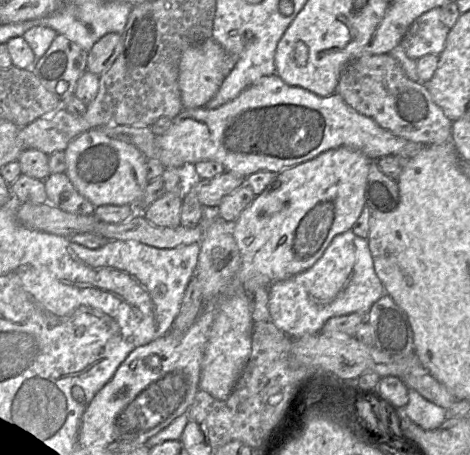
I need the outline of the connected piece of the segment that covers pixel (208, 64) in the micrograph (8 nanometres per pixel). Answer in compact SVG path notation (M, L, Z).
M213 38L186 49L179 63L178 83L184 109L204 107L217 93L226 76L223 62L227 52Z

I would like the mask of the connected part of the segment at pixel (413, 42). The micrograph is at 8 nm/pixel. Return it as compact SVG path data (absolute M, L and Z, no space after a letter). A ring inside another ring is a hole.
M433 8L412 23L401 40L400 46L413 60L428 54L440 55L449 31L441 20L441 9Z

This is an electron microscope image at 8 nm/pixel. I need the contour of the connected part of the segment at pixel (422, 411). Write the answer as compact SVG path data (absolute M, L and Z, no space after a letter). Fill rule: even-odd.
M408 389L408 404L403 415L424 430L434 430L447 419L447 410L428 401L414 389Z

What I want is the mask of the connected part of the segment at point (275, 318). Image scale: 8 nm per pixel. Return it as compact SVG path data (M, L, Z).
M352 230L336 235L323 255L308 270L288 279L271 283L268 292L271 321L292 339L320 332L325 322L335 316L351 313L366 315L372 305L386 294L374 270L368 239L357 236Z

